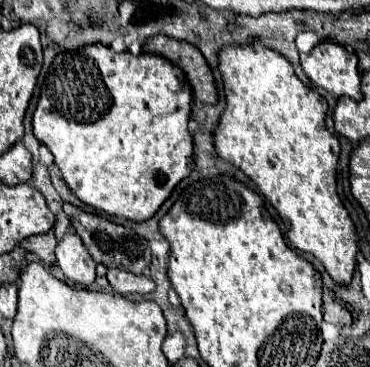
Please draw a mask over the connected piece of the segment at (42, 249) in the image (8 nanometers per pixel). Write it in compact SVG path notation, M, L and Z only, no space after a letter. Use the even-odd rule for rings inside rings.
M48 231L44 235L38 235L38 237L30 237L30 251L36 253L46 265L54 265L56 263L56 257L54 257L54 247L56 247L56 235L54 231Z

